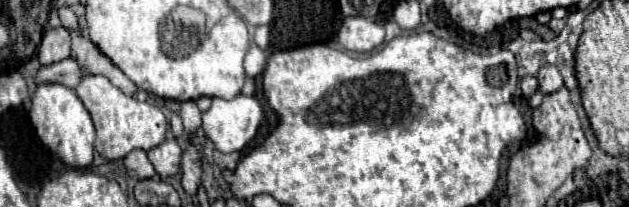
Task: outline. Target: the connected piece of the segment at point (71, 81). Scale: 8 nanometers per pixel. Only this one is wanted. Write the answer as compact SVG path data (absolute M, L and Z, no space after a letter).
M66 58L48 66L42 66L36 80L38 82L60 82L68 88L76 88L84 76L84 70L76 62L76 58Z

